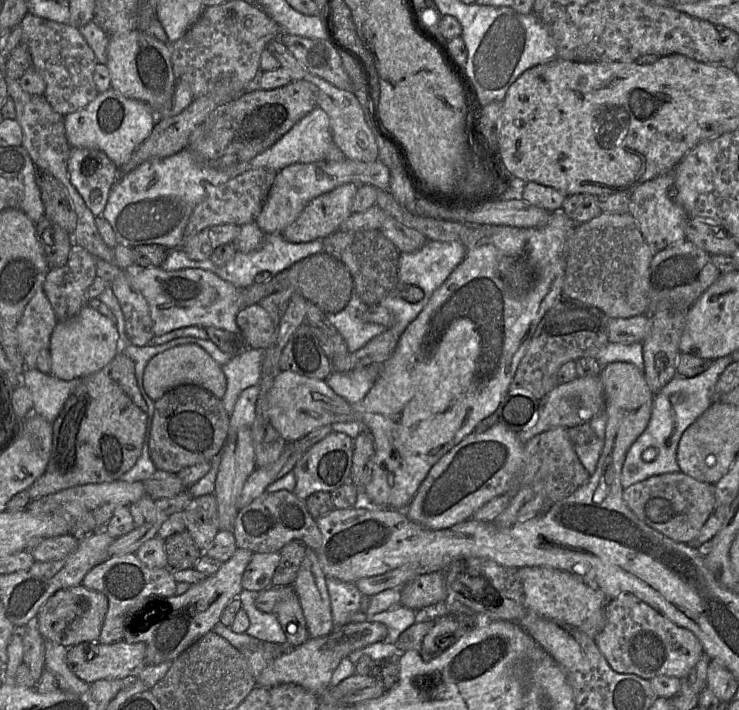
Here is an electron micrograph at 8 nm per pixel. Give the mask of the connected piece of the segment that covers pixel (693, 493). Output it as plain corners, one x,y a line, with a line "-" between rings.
684,473
652,476
624,489
623,500
630,510
648,526
674,541
693,540
712,514
715,505
714,484
698,481

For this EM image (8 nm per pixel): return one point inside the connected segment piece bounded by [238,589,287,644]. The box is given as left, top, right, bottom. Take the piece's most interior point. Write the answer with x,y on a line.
264,626

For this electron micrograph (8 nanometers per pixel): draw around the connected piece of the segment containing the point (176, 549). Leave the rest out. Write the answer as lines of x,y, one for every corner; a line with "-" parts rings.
187,531
167,537
164,545
170,570
193,568
203,554

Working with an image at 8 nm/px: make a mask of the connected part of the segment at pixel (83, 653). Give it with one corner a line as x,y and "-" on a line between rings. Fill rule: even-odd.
123,640
112,644
81,642
68,648
66,662
70,671
80,680
92,684
98,680
135,679
146,666
146,645

